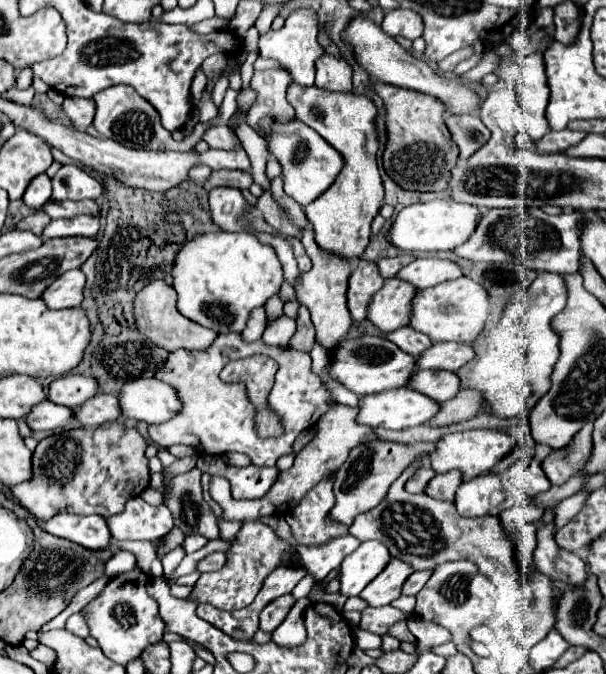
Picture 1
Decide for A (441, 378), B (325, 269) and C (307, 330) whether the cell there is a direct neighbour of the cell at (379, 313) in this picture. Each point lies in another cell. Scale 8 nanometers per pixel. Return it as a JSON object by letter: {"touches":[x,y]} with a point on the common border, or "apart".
{"A":"apart","B":"apart","C":"apart"}

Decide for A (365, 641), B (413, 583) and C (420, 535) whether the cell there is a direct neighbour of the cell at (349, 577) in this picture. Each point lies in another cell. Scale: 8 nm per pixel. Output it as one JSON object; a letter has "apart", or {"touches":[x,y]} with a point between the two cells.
{"A":"apart","B":"apart","C":{"touches":[381,543]}}

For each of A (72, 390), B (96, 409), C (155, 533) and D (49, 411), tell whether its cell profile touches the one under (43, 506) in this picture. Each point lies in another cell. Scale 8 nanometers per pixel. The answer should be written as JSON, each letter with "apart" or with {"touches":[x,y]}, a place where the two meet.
{"A":"apart","B":{"touches":[102,423]},"C":{"touches":[124,506]},"D":{"touches":[58,430]}}

